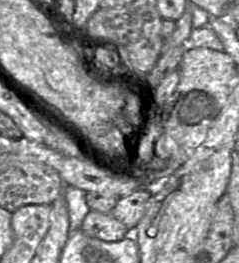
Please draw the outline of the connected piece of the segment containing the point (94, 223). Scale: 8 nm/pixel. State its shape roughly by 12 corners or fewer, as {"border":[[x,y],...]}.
{"border":[[90,211],[81,228],[105,242],[132,232],[114,216]]}

